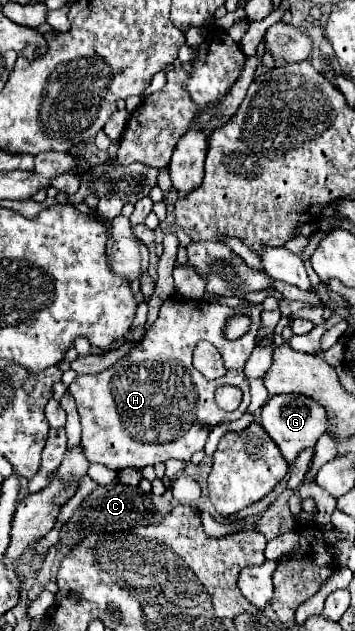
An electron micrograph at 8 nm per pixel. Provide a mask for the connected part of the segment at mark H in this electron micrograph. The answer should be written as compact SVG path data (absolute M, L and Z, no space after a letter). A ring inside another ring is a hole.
M167 298L161 306L159 318L129 356L99 374L81 374L71 382L69 394L75 398L81 418L81 448L85 458L119 472L125 468L141 470L171 458L189 460L195 452L203 450L213 426L239 420L249 406L249 384L245 382L243 366L255 348L261 312L263 308L235 310L203 300L191 302ZM233 316L249 316L251 328L241 338L227 340L223 338L223 326ZM203 338L215 344L223 356L227 376L207 380L197 368L193 368L193 350ZM225 384L243 390L243 402L235 412L225 412L215 404L215 388Z

